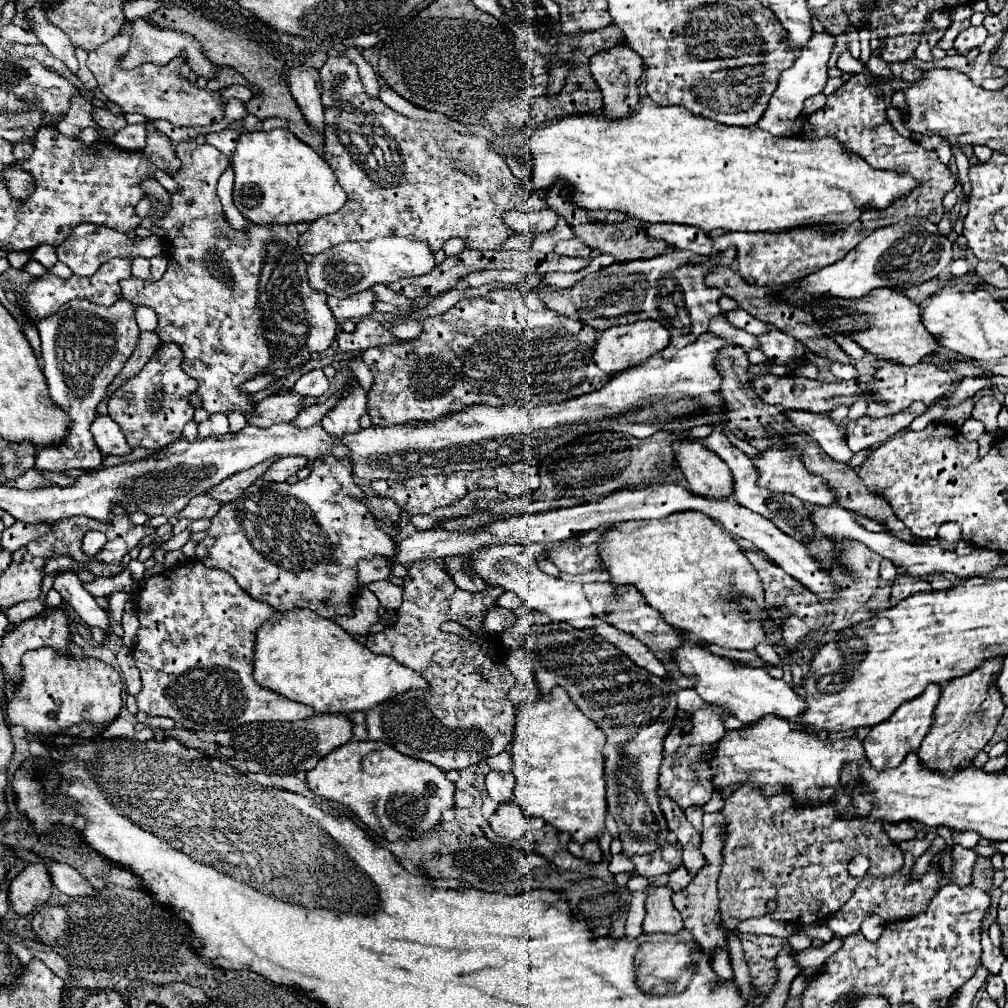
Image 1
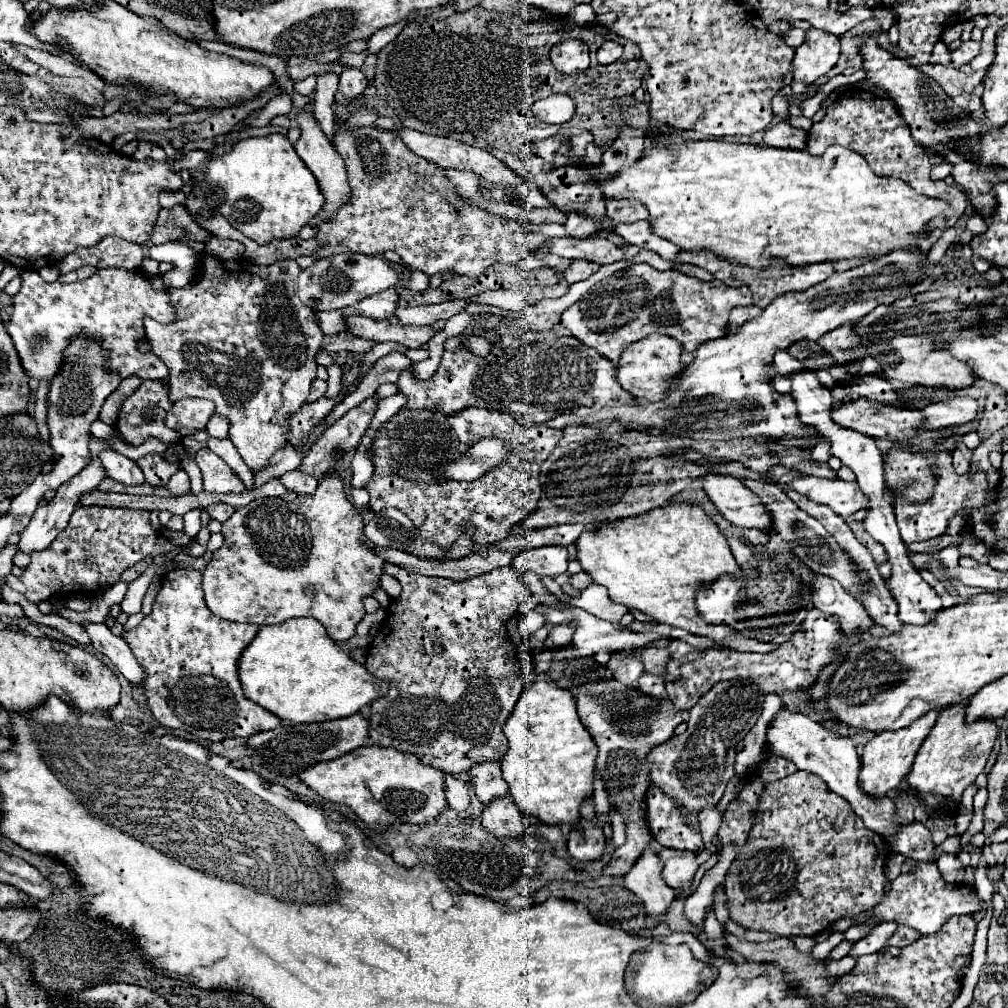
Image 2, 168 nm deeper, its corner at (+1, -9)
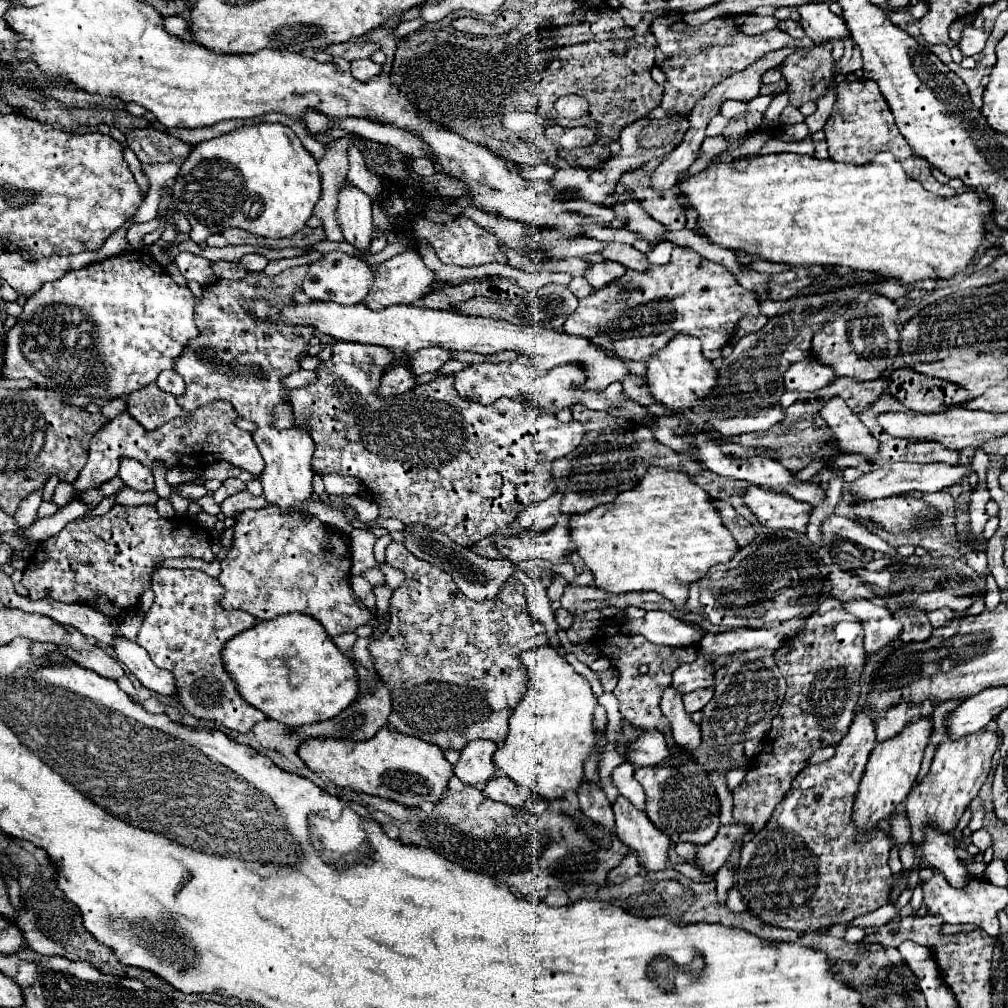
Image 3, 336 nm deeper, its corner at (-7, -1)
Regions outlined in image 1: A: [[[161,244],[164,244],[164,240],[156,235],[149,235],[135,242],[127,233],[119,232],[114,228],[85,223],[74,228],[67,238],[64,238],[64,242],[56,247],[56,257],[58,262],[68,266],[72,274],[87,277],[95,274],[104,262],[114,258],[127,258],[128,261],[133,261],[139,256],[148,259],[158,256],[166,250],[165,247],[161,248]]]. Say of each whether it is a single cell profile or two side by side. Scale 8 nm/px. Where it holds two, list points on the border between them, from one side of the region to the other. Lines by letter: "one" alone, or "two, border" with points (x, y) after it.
A: one

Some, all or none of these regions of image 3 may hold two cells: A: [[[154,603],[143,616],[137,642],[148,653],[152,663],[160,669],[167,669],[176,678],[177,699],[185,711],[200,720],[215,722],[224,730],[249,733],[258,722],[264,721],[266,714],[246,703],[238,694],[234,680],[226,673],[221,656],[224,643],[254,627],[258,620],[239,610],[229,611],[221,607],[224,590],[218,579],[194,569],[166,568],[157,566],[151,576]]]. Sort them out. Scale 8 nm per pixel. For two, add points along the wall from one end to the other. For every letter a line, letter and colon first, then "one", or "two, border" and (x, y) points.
A: one

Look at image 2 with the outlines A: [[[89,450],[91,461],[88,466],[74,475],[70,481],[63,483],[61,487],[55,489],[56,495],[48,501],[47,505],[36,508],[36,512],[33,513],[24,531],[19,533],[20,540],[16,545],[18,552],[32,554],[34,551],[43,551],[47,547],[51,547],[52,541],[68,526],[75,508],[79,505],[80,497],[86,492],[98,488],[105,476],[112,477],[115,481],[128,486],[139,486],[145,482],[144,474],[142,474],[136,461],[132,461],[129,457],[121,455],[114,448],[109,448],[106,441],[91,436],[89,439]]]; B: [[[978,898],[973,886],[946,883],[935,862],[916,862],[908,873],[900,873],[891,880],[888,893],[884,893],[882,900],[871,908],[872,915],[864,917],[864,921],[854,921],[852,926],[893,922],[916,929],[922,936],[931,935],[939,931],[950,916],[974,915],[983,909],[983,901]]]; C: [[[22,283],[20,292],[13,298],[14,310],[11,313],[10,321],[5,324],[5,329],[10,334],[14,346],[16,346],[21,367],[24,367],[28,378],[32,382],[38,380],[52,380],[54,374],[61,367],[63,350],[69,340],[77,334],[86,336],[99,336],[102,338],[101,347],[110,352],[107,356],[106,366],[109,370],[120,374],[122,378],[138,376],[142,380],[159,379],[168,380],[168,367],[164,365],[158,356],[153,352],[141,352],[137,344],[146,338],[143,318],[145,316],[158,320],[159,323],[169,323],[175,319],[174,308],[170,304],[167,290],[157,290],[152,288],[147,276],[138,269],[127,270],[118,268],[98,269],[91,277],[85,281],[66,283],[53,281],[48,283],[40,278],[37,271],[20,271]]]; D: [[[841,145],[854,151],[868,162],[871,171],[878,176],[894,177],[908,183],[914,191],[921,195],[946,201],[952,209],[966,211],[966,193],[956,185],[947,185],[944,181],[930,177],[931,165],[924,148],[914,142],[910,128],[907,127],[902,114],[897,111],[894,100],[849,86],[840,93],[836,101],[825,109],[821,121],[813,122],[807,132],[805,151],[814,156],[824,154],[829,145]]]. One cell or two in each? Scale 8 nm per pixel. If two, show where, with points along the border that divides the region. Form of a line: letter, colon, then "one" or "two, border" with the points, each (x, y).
A: two, border (108, 448), (105, 448), (97, 456), (105, 475)
B: one
C: one
D: one

